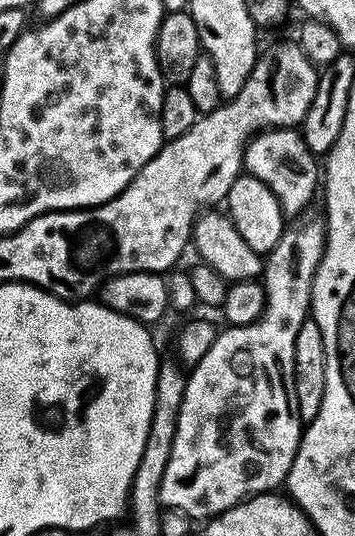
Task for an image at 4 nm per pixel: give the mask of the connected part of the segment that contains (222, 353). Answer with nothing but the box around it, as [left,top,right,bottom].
[159,217,325,520]

